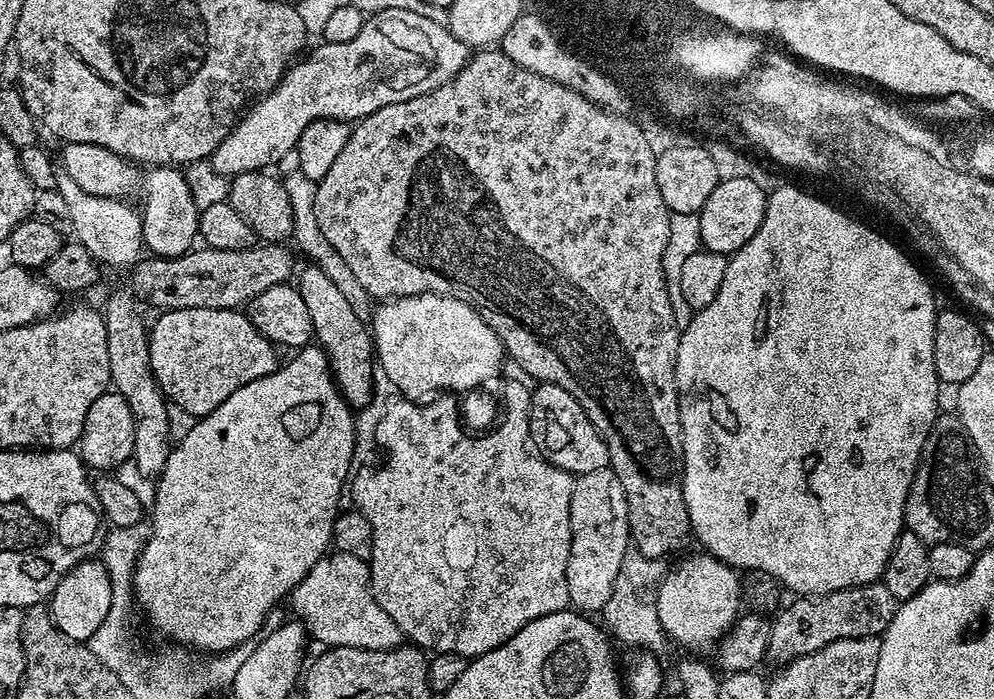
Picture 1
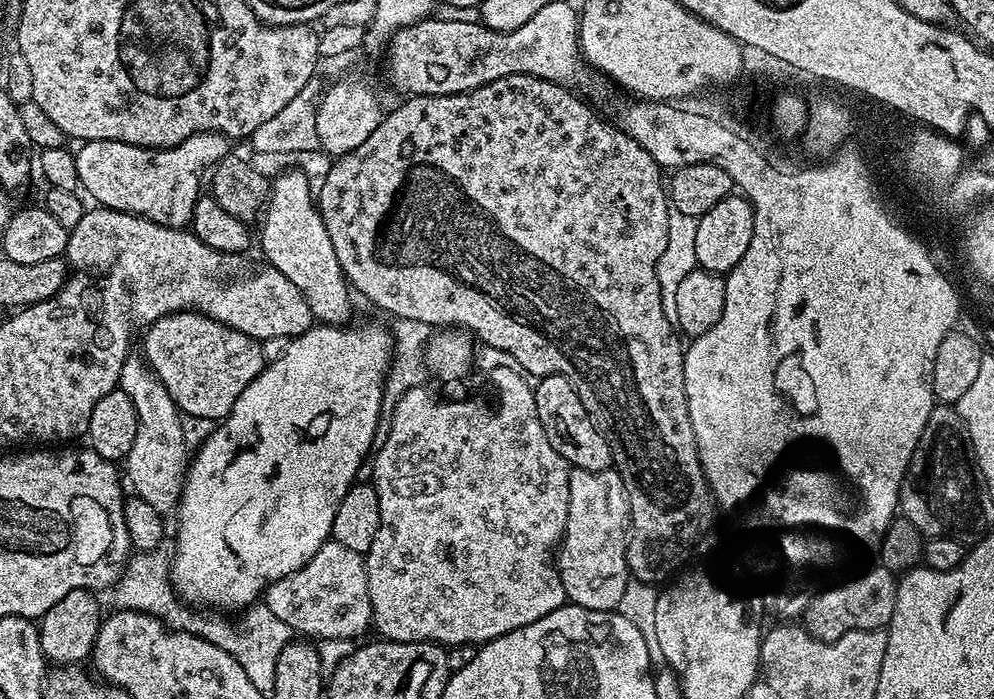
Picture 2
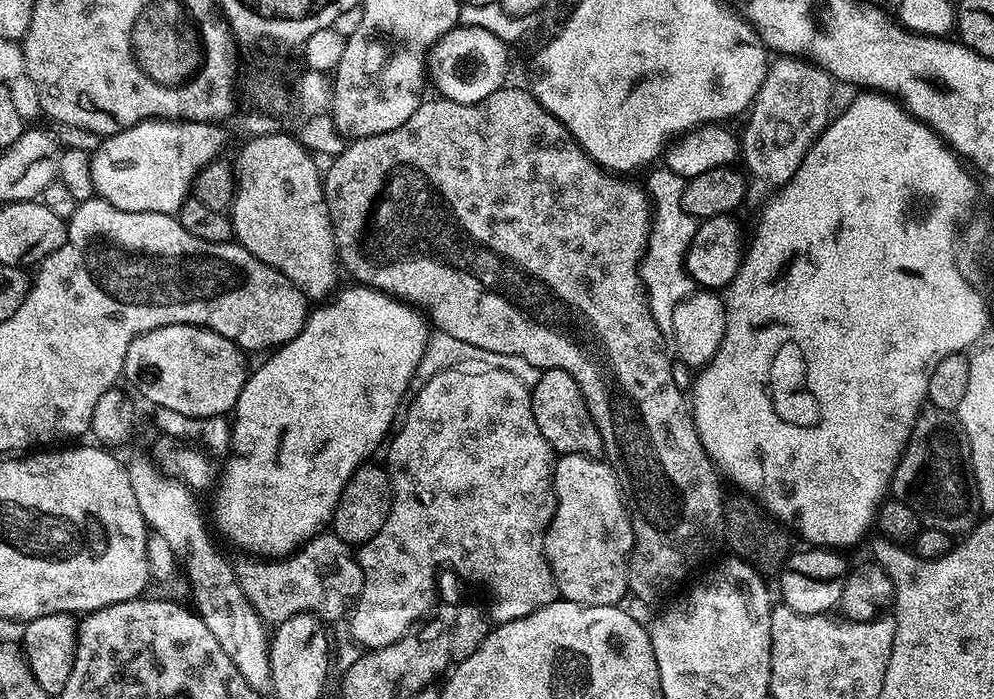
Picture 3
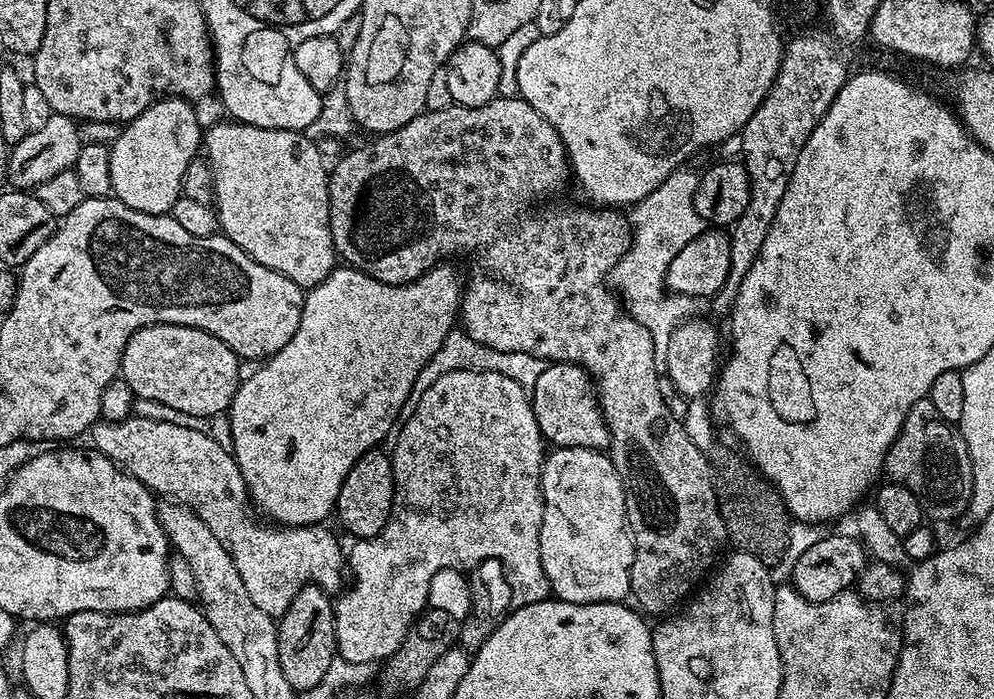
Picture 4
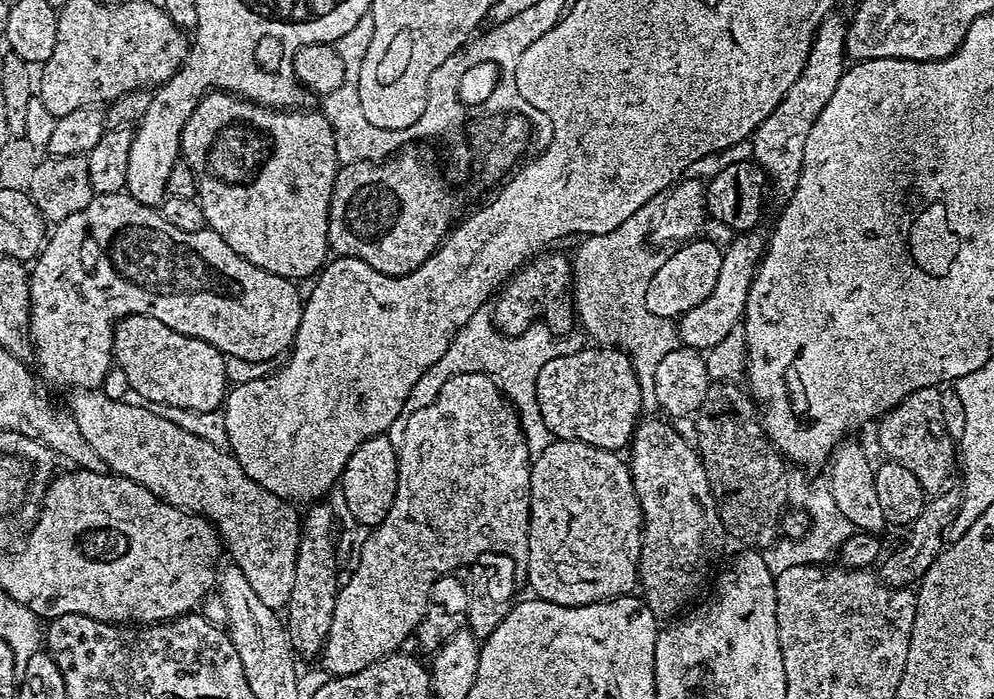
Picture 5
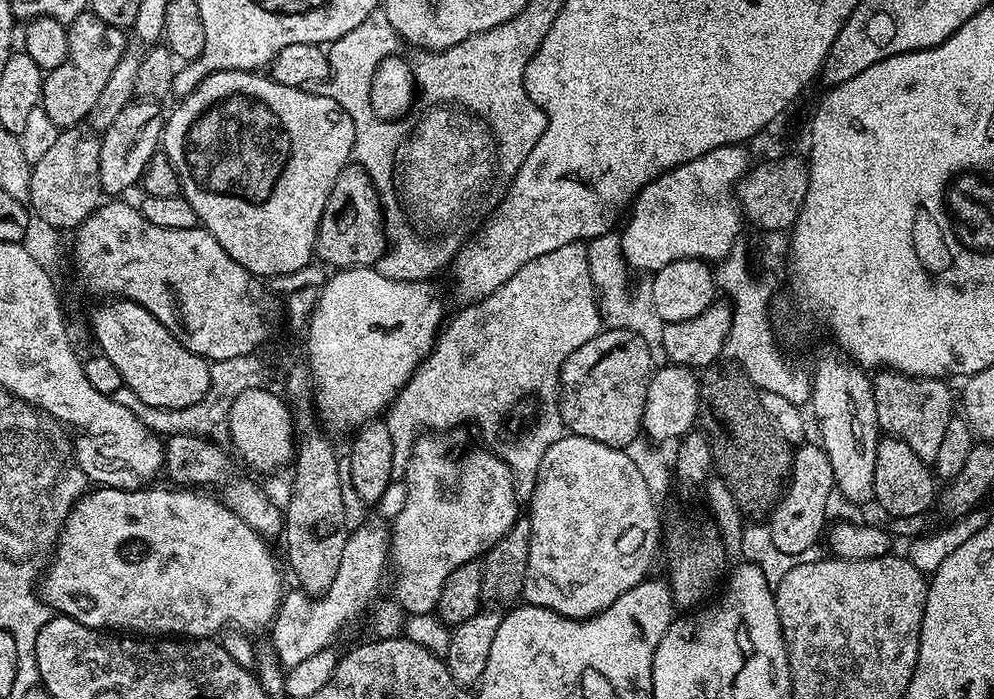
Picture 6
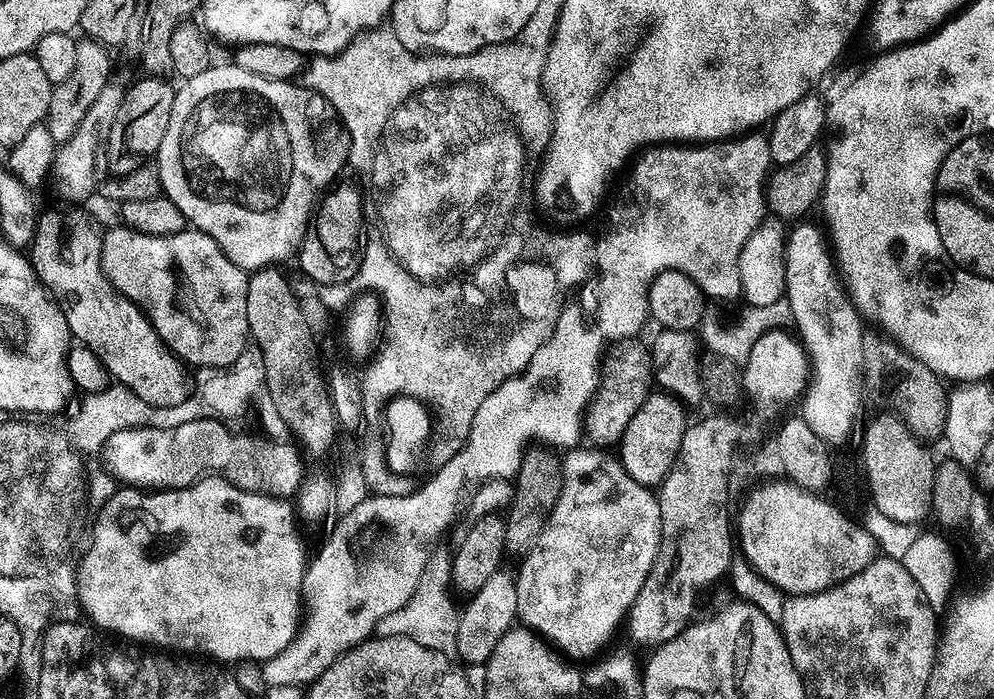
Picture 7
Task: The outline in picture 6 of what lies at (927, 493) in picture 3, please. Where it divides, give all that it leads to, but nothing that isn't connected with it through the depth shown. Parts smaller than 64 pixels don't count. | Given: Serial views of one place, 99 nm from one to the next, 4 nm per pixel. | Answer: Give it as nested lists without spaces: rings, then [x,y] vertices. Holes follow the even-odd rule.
[[[880,370],[872,380],[874,406],[878,410],[881,433],[898,438],[918,454],[932,462],[941,449],[947,423],[954,417],[952,392],[943,379],[935,376],[907,376],[901,372]]]

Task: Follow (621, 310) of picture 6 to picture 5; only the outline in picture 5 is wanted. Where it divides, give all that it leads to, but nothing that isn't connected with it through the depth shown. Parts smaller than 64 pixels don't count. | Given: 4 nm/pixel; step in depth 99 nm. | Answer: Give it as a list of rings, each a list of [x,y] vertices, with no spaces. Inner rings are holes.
[[[641,210],[630,214],[630,218],[626,218],[626,222],[622,222],[622,226],[618,226],[618,230],[614,230],[609,236],[586,236],[579,241],[580,244],[576,248],[576,260],[571,261],[571,265],[574,271],[574,312],[578,317],[578,324],[585,328],[590,335],[593,336],[595,343],[600,346],[615,346],[617,348],[623,348],[629,356],[632,357],[632,364],[636,367],[636,373],[638,374],[638,382],[640,383],[640,389],[642,390],[642,398],[646,402],[655,401],[656,395],[654,394],[654,374],[658,374],[658,365],[662,363],[662,358],[666,358],[666,354],[674,347],[668,340],[668,336],[674,331],[671,323],[665,322],[660,319],[659,316],[650,314],[650,310],[646,310],[646,286],[650,286],[650,278],[654,278],[654,274],[658,270],[662,256],[661,253],[651,252],[648,249],[650,245],[650,229],[654,223],[653,213],[648,210]]]

